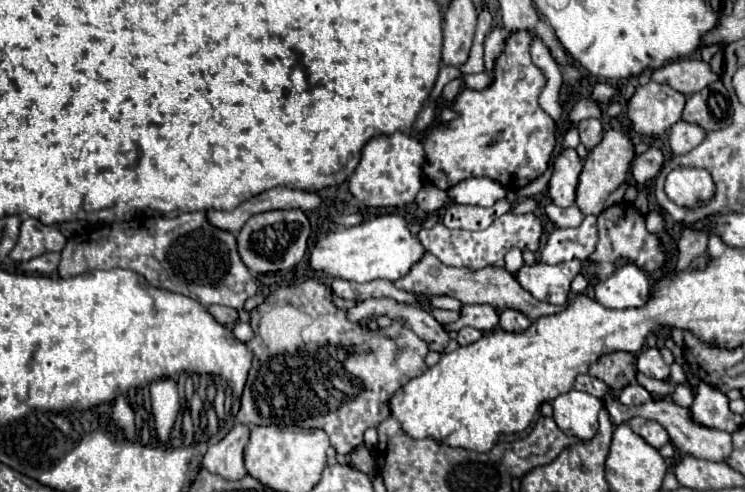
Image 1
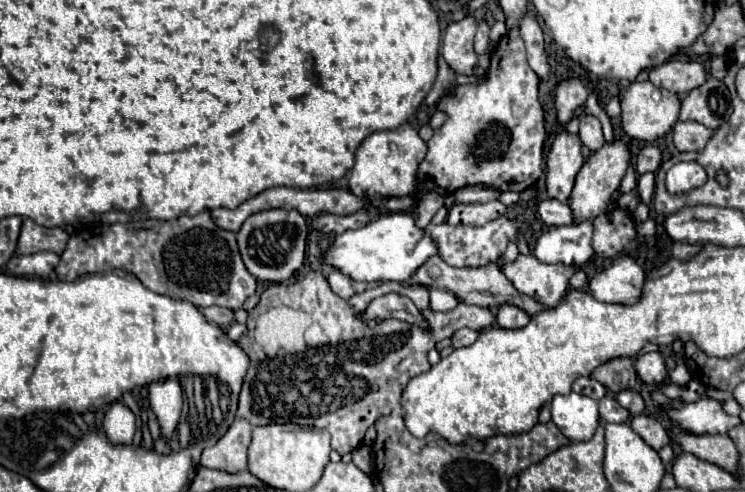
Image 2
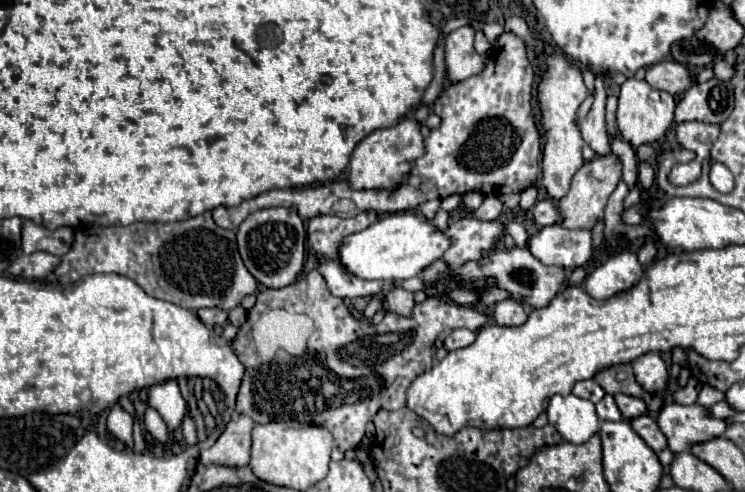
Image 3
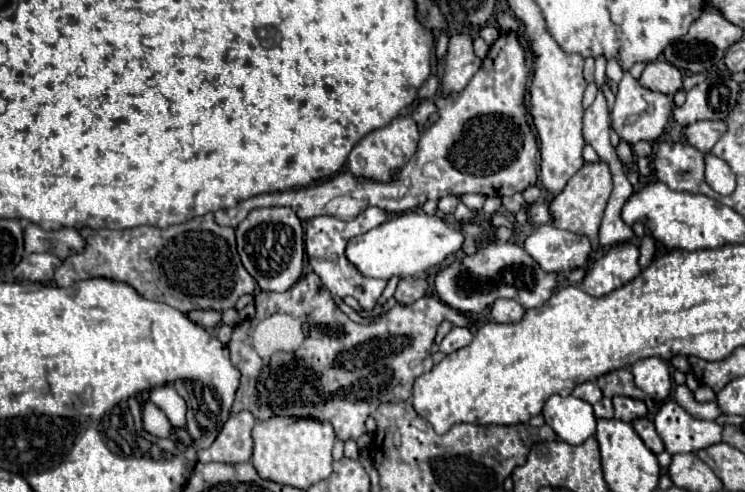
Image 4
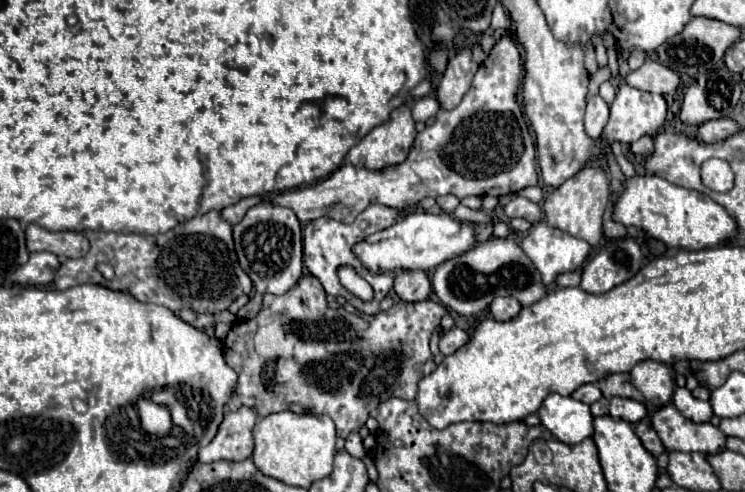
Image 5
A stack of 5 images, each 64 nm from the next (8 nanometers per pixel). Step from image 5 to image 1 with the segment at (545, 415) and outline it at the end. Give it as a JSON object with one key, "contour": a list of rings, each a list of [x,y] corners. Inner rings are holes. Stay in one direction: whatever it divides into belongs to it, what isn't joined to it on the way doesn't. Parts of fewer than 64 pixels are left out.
{"contour":[[[570,390],[560,394],[554,402],[554,420],[562,432],[580,440],[590,440],[598,432],[598,412],[602,402],[586,392]]]}

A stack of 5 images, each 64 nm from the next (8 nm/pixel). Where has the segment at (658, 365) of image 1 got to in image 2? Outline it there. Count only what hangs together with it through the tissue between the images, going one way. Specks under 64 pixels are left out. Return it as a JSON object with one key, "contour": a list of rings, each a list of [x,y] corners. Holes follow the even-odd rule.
{"contour":[[[658,352],[640,354],[636,358],[636,374],[646,386],[656,388],[656,384],[662,384],[668,376],[666,366],[664,366],[664,358]]]}

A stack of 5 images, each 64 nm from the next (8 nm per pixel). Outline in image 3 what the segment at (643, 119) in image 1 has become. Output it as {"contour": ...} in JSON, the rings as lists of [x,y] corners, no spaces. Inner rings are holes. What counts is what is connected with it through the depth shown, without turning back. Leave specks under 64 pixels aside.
{"contour":[[[626,78],[626,82],[620,86],[616,124],[622,138],[630,142],[634,148],[638,148],[640,144],[652,144],[666,134],[666,130],[674,120],[674,108],[676,108],[676,100],[668,92],[654,90],[644,80]]]}

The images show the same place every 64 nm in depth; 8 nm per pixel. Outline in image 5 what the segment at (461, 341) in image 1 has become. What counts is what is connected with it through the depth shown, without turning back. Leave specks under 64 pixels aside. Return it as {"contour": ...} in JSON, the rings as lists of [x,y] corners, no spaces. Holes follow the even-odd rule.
{"contour":[[[452,328],[440,338],[440,352],[444,356],[448,356],[448,354],[456,352],[458,348],[462,348],[466,342],[468,342],[468,334],[462,328]]]}

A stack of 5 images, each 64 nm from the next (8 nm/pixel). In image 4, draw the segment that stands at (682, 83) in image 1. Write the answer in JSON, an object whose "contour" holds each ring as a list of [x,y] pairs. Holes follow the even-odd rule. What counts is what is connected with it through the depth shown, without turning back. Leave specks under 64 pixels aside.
{"contour":[[[654,60],[654,62],[646,64],[638,82],[652,92],[662,92],[662,94],[674,96],[682,88],[682,74],[676,66],[664,62],[664,60]]]}

